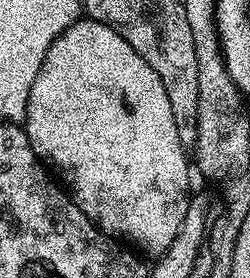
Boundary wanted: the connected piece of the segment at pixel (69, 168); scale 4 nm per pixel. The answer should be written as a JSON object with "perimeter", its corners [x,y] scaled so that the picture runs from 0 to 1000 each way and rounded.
{"perimeter":[[[324,65],[272,97],[200,165],[152,252],[152,281],[136,281],[120,309],[112,392],[96,414],[88,457],[120,496],[120,525],[144,565],[252,651],[288,716],[328,755],[328,770],[356,777],[384,817],[404,820],[428,849],[460,853],[484,871],[508,871],[516,881],[548,878],[528,885],[556,896],[564,910],[596,906],[608,928],[632,928],[672,896],[712,813],[728,813],[728,784],[744,784],[744,741],[760,716],[760,687],[752,691],[760,561],[712,496],[712,464],[696,457],[696,406],[680,399],[680,353],[664,338],[664,309],[648,309],[648,281],[616,266],[600,223],[584,223],[584,209],[568,209],[568,194],[552,194],[552,180],[536,180],[536,165],[520,165],[520,151],[488,137],[488,122],[440,108],[440,94],[364,65]]]}

